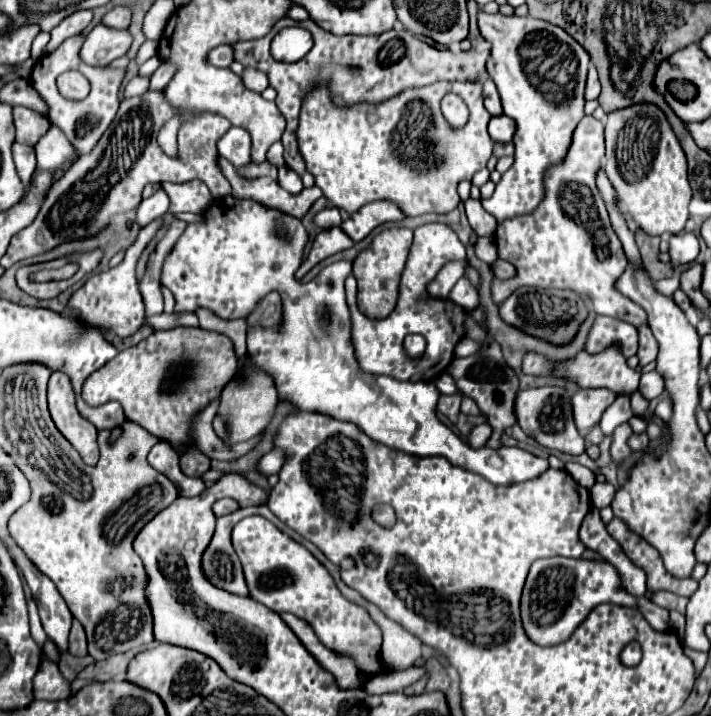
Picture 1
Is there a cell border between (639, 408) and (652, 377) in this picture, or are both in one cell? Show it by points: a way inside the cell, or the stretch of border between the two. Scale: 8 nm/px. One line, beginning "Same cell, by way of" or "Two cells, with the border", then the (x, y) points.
Two cells, with the border (638, 390), (640, 391), (640, 394), (642, 394), (642, 396), (644, 396), (644, 398), (649, 403)

